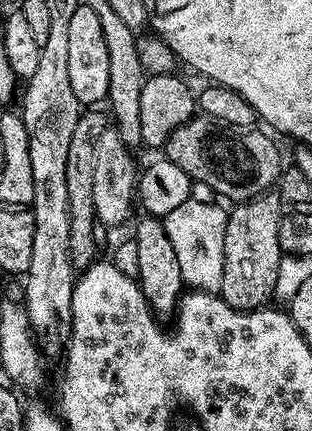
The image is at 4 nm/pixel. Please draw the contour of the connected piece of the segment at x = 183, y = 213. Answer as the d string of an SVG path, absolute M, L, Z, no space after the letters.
M191 199L180 203L176 211L164 218L168 239L176 250L180 262L180 275L191 290L218 293L222 288L222 264L224 263L224 227L227 210L210 201Z

